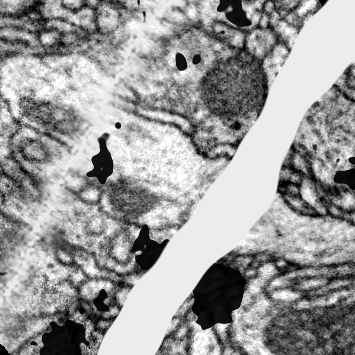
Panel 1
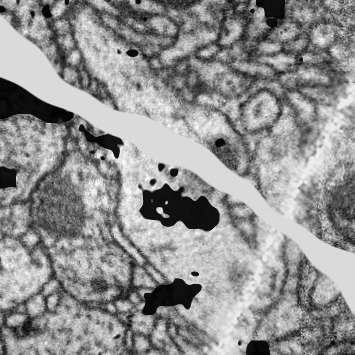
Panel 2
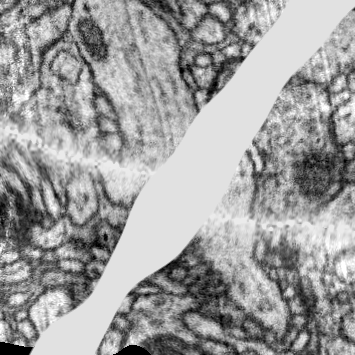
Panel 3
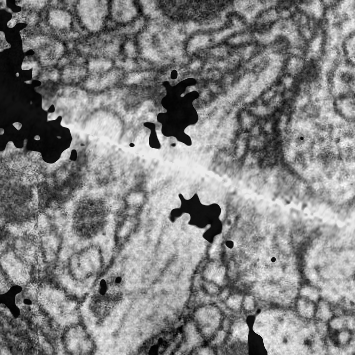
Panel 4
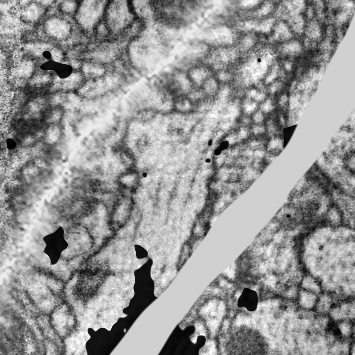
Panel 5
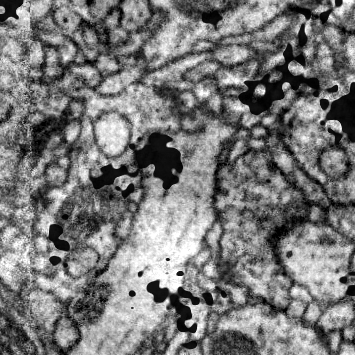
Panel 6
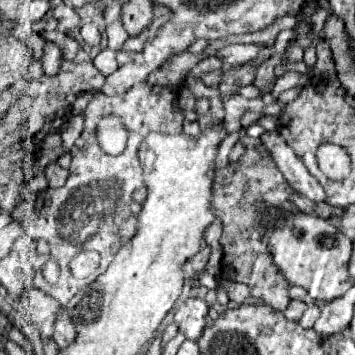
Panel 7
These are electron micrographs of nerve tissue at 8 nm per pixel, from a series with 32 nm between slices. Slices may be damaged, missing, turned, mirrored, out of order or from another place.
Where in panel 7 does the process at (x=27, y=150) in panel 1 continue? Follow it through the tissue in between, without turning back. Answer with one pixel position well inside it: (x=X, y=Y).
(x=84, y=265)

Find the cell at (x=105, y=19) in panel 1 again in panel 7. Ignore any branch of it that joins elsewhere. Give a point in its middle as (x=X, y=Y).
(x=192, y=315)

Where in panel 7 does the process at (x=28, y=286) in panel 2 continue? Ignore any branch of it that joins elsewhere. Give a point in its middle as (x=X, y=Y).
(x=309, y=252)

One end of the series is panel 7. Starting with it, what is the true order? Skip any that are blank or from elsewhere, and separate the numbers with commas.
7, 6, 5, 4, 3, 2, 1

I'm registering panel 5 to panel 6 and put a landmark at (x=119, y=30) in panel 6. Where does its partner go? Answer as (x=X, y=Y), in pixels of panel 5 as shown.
(x=105, y=35)

